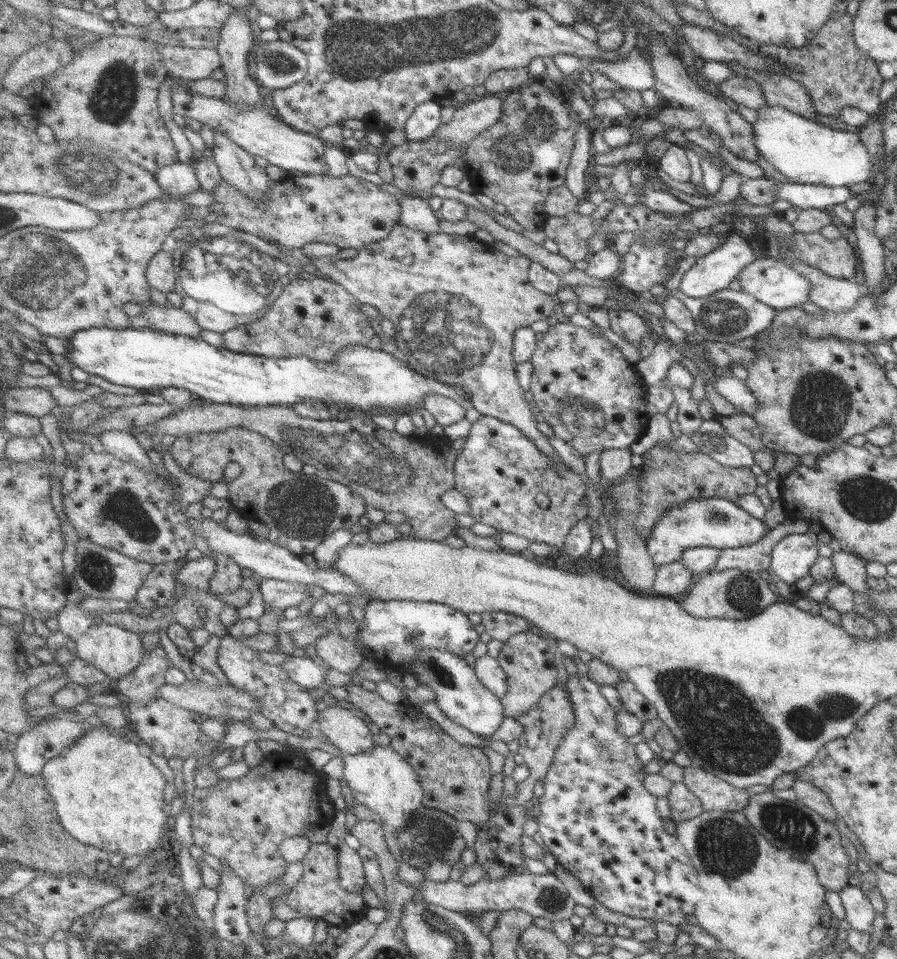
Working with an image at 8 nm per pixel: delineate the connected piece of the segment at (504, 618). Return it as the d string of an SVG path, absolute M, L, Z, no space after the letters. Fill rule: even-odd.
M486 612L482 616L486 632L492 634L493 639L504 644L516 634L527 632L534 625L530 620L508 612Z

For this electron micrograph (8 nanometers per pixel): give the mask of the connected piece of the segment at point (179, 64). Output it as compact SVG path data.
M177 45L162 46L163 54L171 75L187 80L210 78L218 68L223 66L223 58L217 48L206 48L194 45L192 48Z

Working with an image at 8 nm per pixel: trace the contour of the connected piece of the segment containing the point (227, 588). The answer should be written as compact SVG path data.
M222 553L215 554L215 558L218 563L218 573L212 580L210 593L226 596L238 592L244 584L243 566L231 556Z

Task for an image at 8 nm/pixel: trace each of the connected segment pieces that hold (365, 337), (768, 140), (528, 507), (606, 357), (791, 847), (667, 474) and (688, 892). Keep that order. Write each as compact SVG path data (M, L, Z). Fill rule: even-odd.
M316 274L316 278L311 280L298 278L285 286L280 298L264 318L222 333L224 347L256 356L309 356L322 362L333 362L351 344L364 344L380 350L383 342L370 323L368 314L362 312L362 303L338 281L323 275Z
M762 106L758 111L757 122L753 125L755 146L762 158L774 166L782 176L796 184L815 184L828 187L850 187L868 181L874 173L874 164L870 160L870 153L860 142L858 134L844 132L839 129L823 126L819 121L788 111L780 106Z
M483 415L473 423L465 448L457 460L457 489L468 497L474 518L495 527L499 532L514 533L528 538L532 542L544 542L556 550L562 551L569 534L581 520L590 514L582 500L588 494L588 484L576 470L569 465L553 465L553 458L545 453L518 425L500 420L495 416ZM543 492L551 499L549 507L540 506L538 496Z
M569 321L549 327L531 360L534 371L531 391L534 405L555 431L555 436L572 444L582 455L591 455L608 449L627 449L636 444L649 428L651 416L648 414L648 388L642 371L630 362L620 346L605 335L576 326Z
M771 790L751 794L748 806L741 812L749 819L749 823L762 836L766 836L766 840L770 840L776 848L782 848L791 854L792 858L808 862L814 867L820 884L826 890L838 892L848 884L849 875L852 873L848 870L854 869L853 862L840 843L842 834L838 832L834 823L824 820L821 814L814 812L798 800L786 801L777 798Z
M660 443L642 457L644 464L639 470L642 508L637 525L647 544L658 519L676 505L702 497L722 497L736 502L742 495L749 495L756 490L756 478L749 467L728 467L700 451L677 452Z
M578 673L578 675L570 675L568 688L575 705L577 726L570 729L570 734L566 734L564 742L557 748L554 762L546 778L546 792L540 798L541 814L536 820L539 823L539 832L545 842L544 845L548 848L549 852L555 855L557 863L565 866L568 871L578 876L579 880L585 885L586 890L610 910L621 912L628 916L635 916L636 918L664 920L664 922L669 922L677 927L694 923L693 918L695 912L697 912L698 903L702 902L705 898L705 894L699 887L697 870L694 868L694 864L692 864L692 860L690 860L688 851L681 838L676 832L670 834L666 830L666 822L664 822L664 817L659 811L659 798L653 792L650 792L650 789L646 788L645 785L645 778L648 775L646 773L646 765L638 758L636 745L631 743L628 737L625 737L618 731L618 711L614 710L613 704L606 698L605 693L602 692L602 685L598 684L589 674Z

